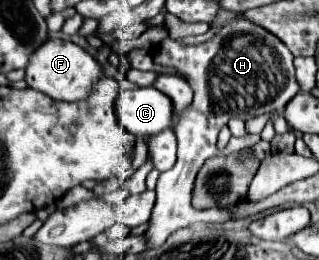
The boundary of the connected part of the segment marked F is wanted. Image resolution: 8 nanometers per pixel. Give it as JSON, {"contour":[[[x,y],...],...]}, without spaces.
{"contour":[[[48,39],[40,49],[36,49],[36,53],[32,55],[32,61],[28,63],[28,69],[26,69],[28,87],[42,91],[56,101],[86,99],[94,91],[94,85],[104,77],[106,75],[104,75],[102,65],[92,55],[88,55],[76,43],[64,41],[64,39]]]}

